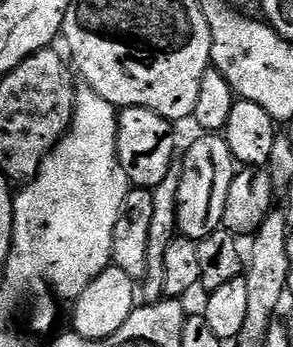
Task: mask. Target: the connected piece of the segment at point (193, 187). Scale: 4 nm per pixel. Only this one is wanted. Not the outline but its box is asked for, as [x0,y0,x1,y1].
[178,132,238,239]

